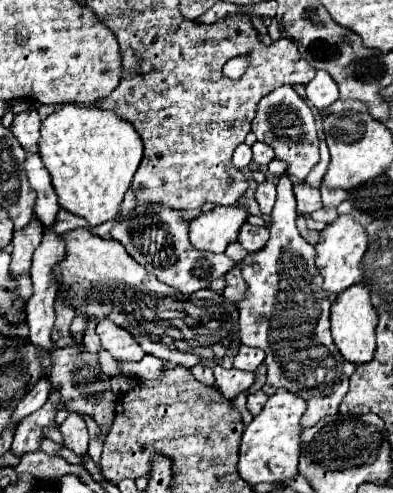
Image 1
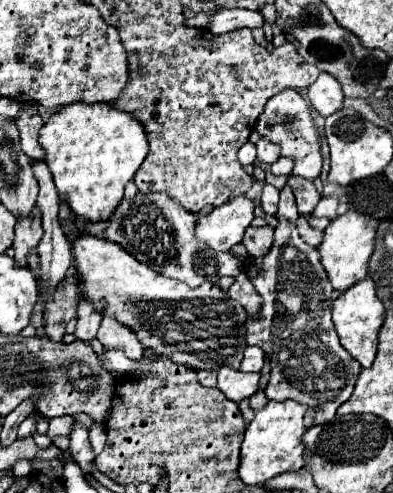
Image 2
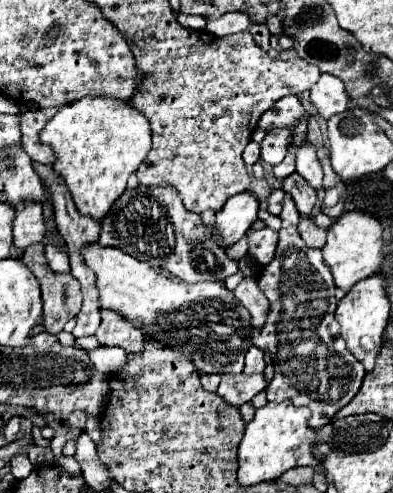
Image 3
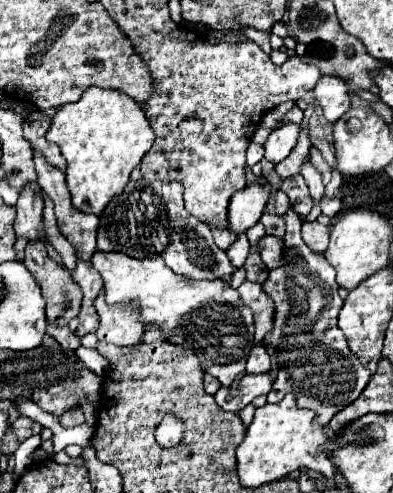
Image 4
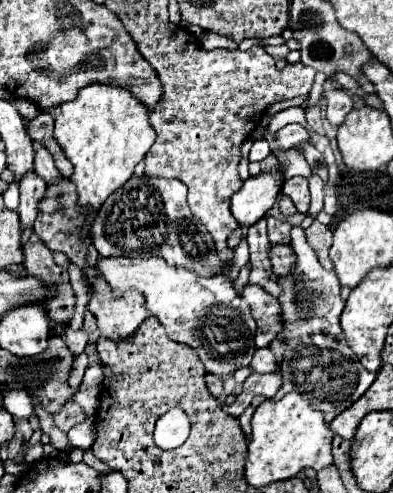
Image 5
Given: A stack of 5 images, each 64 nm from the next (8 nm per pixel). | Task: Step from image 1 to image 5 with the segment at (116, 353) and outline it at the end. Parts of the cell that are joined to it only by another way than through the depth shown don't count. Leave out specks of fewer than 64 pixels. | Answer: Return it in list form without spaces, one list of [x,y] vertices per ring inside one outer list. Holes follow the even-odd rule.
[[[96,276],[96,292],[88,302],[88,308],[98,320],[98,332],[112,342],[132,340],[136,328],[148,318],[145,298],[138,290],[129,290],[128,296],[120,296],[120,300],[112,300],[110,288],[106,280]]]

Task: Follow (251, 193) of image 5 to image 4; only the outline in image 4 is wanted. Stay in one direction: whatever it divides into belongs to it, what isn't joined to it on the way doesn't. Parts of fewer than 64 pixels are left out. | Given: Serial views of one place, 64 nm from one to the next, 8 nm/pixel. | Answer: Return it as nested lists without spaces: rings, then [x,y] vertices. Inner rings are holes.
[[[248,184],[244,190],[232,196],[226,216],[226,228],[232,234],[240,236],[260,220],[266,202],[268,202],[268,188],[262,184]]]

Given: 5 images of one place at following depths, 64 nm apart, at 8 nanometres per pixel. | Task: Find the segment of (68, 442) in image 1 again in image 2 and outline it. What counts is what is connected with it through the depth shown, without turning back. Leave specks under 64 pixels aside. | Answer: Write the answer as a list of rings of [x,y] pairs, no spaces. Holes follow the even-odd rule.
[[[72,422],[72,430],[68,434],[70,438],[70,452],[78,466],[84,470],[84,474],[90,474],[90,464],[94,462],[94,454],[90,450],[88,442],[88,428],[82,426],[80,422]]]

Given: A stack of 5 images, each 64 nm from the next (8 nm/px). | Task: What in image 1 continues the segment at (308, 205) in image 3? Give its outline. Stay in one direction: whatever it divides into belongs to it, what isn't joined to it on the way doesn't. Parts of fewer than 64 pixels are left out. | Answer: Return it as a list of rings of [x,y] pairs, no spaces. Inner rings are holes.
[[[296,182],[294,184],[294,194],[298,200],[298,212],[308,216],[314,210],[322,208],[322,200],[320,200],[320,190],[318,188],[310,188],[304,182]]]

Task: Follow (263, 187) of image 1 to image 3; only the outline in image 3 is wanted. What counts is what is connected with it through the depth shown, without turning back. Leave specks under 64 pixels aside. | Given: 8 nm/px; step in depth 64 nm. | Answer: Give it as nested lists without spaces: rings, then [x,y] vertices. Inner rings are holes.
[[[272,190],[270,196],[268,196],[268,212],[270,214],[280,214],[280,208],[282,208],[282,198],[284,198],[284,192],[282,190]]]

